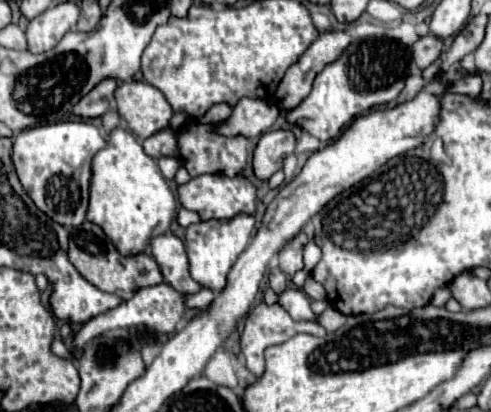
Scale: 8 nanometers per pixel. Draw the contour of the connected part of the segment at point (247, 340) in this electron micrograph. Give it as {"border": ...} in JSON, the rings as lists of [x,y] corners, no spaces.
{"border":[[[260,302],[258,306],[254,306],[254,308],[248,312],[248,316],[246,316],[244,332],[242,332],[242,338],[240,338],[240,348],[242,348],[242,354],[244,354],[244,358],[246,358],[248,370],[250,370],[256,378],[260,378],[262,372],[264,372],[264,350],[266,350],[268,346],[272,346],[272,344],[282,344],[282,342],[286,342],[288,338],[292,338],[294,334],[300,334],[300,332],[312,334],[312,336],[326,336],[326,330],[324,330],[318,322],[308,322],[308,320],[296,322],[296,320],[292,320],[292,318],[288,316],[288,312],[286,312],[282,306],[278,306],[278,304],[266,306],[264,302]]]}

